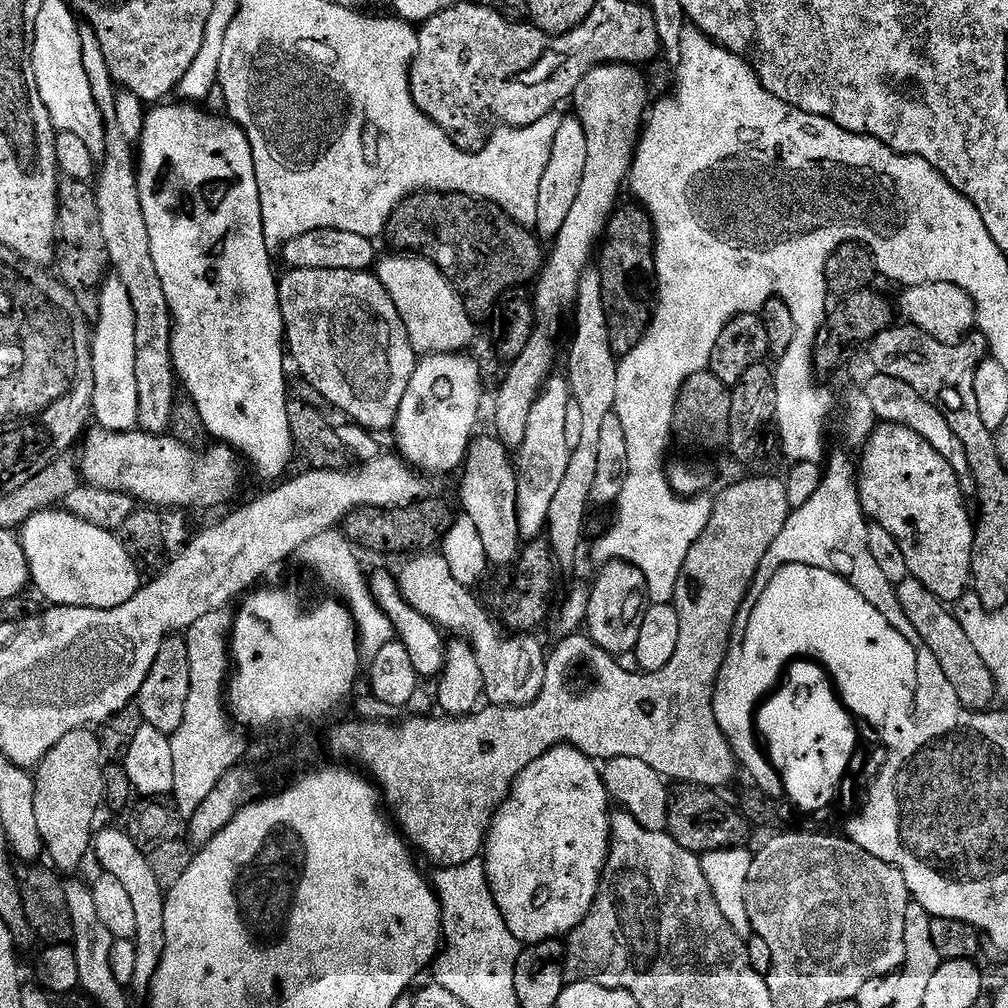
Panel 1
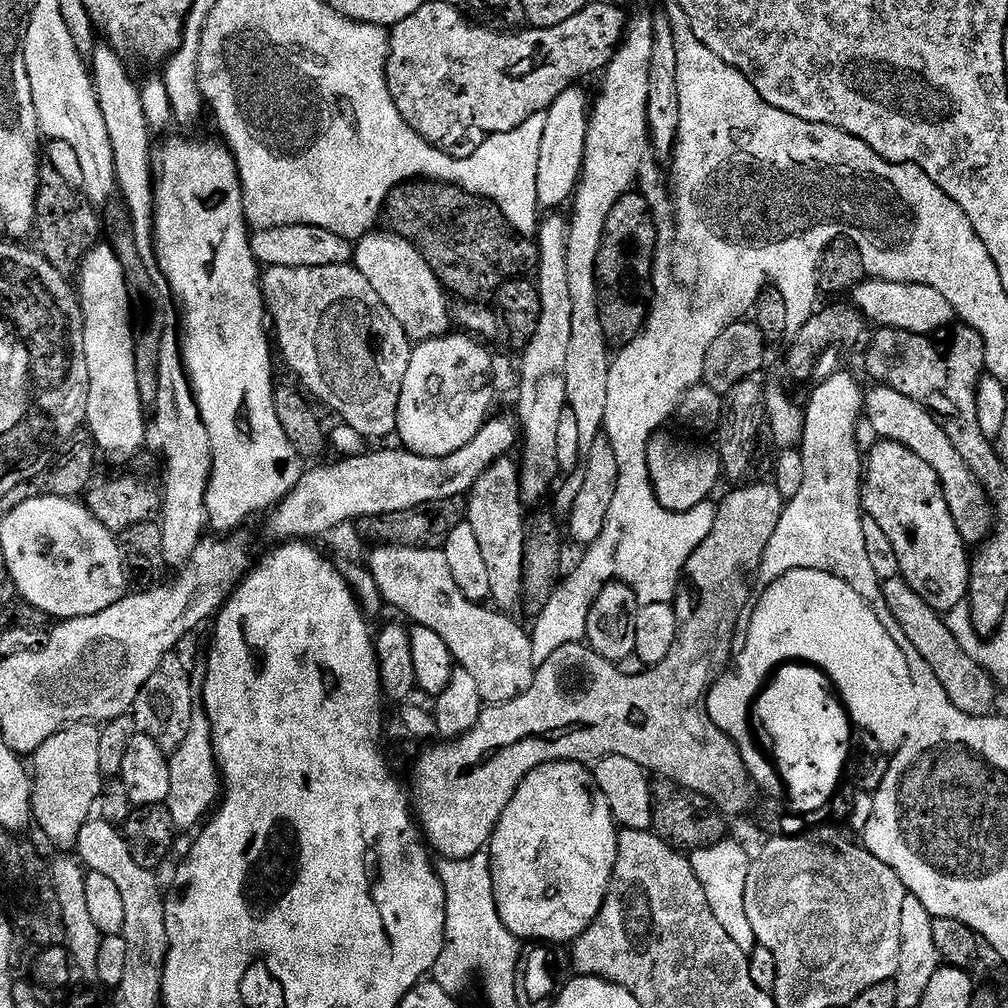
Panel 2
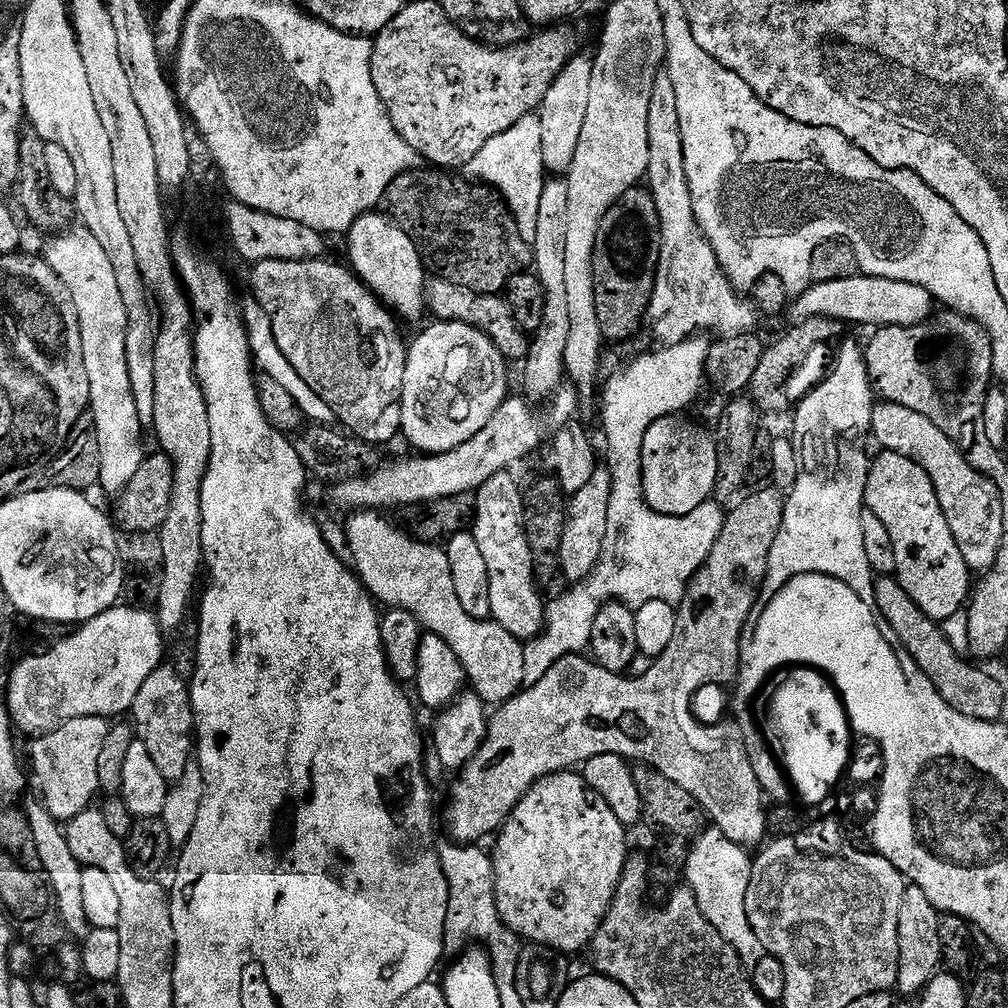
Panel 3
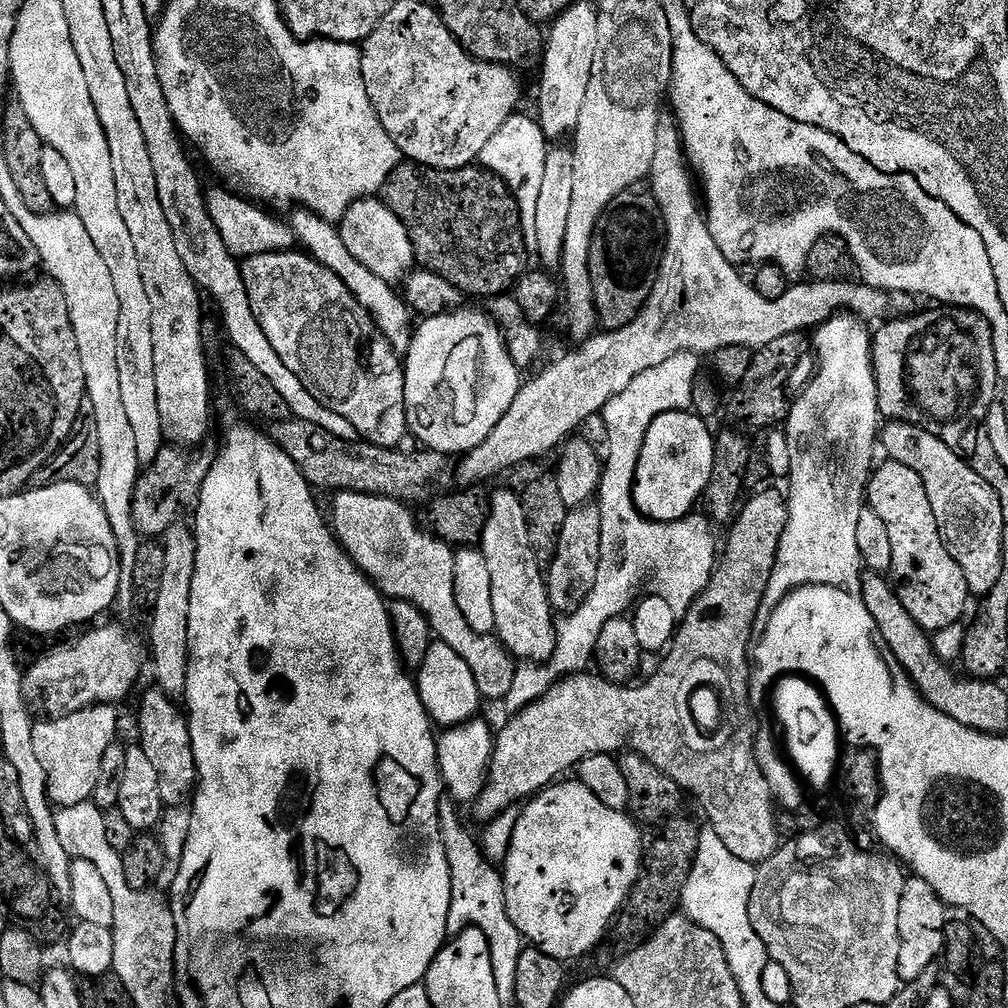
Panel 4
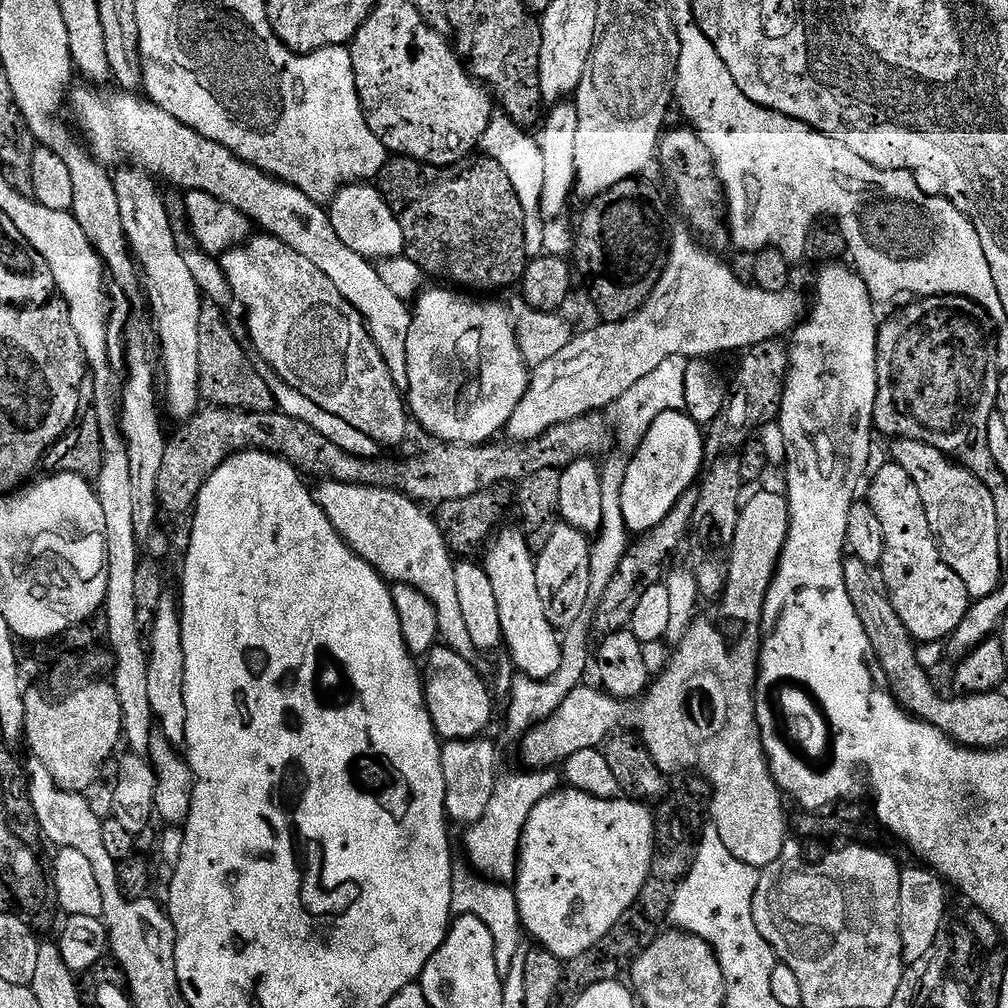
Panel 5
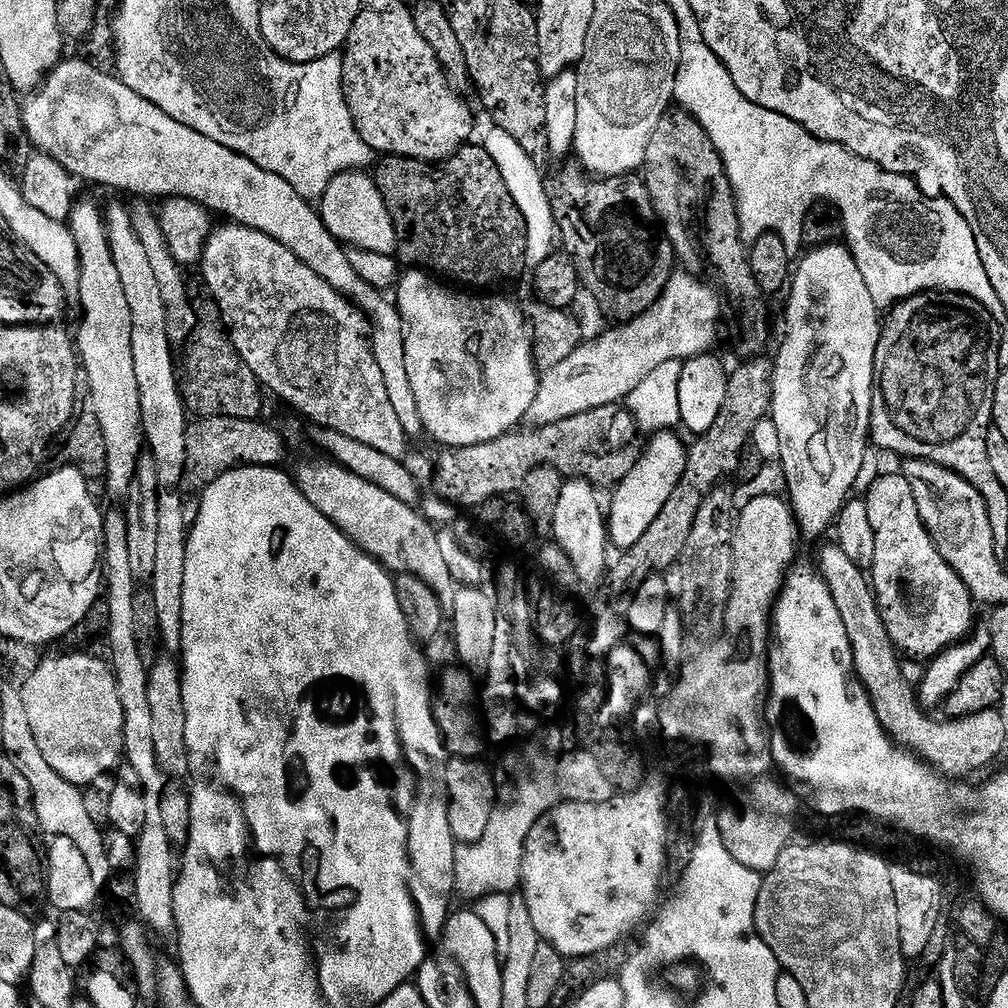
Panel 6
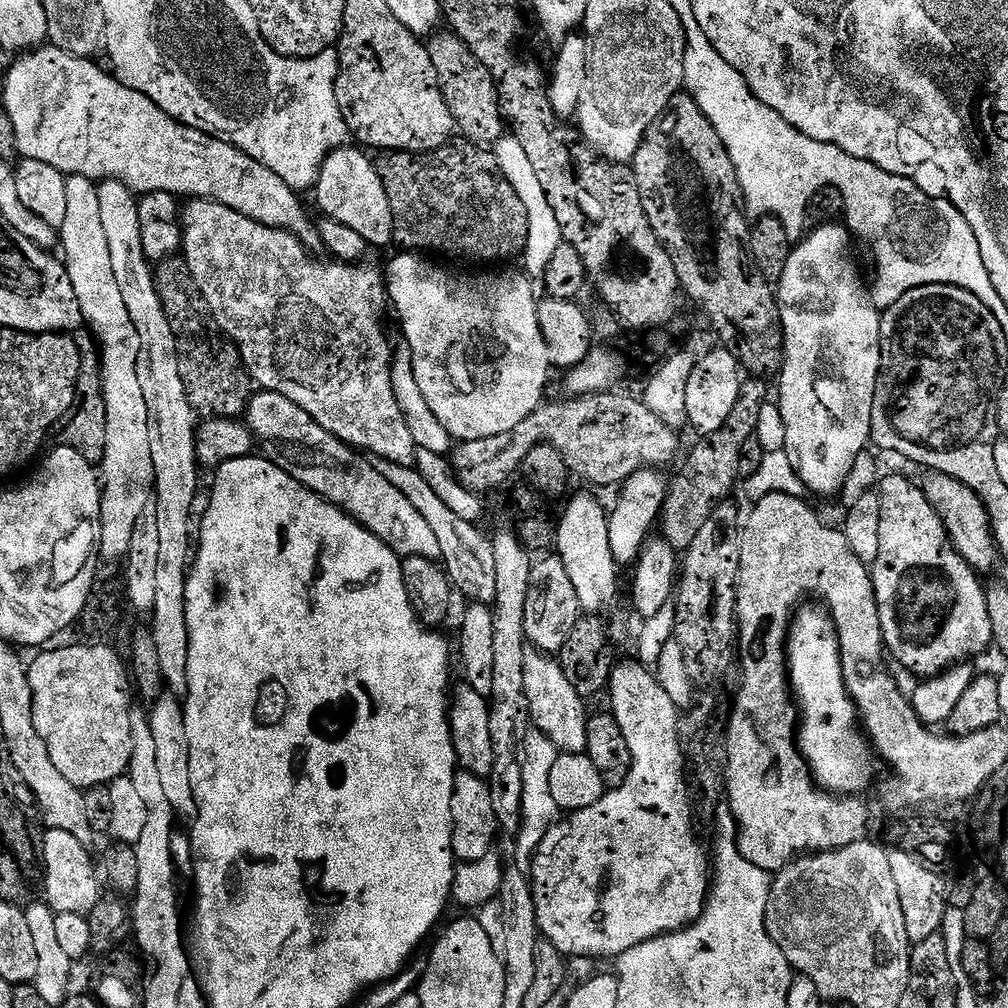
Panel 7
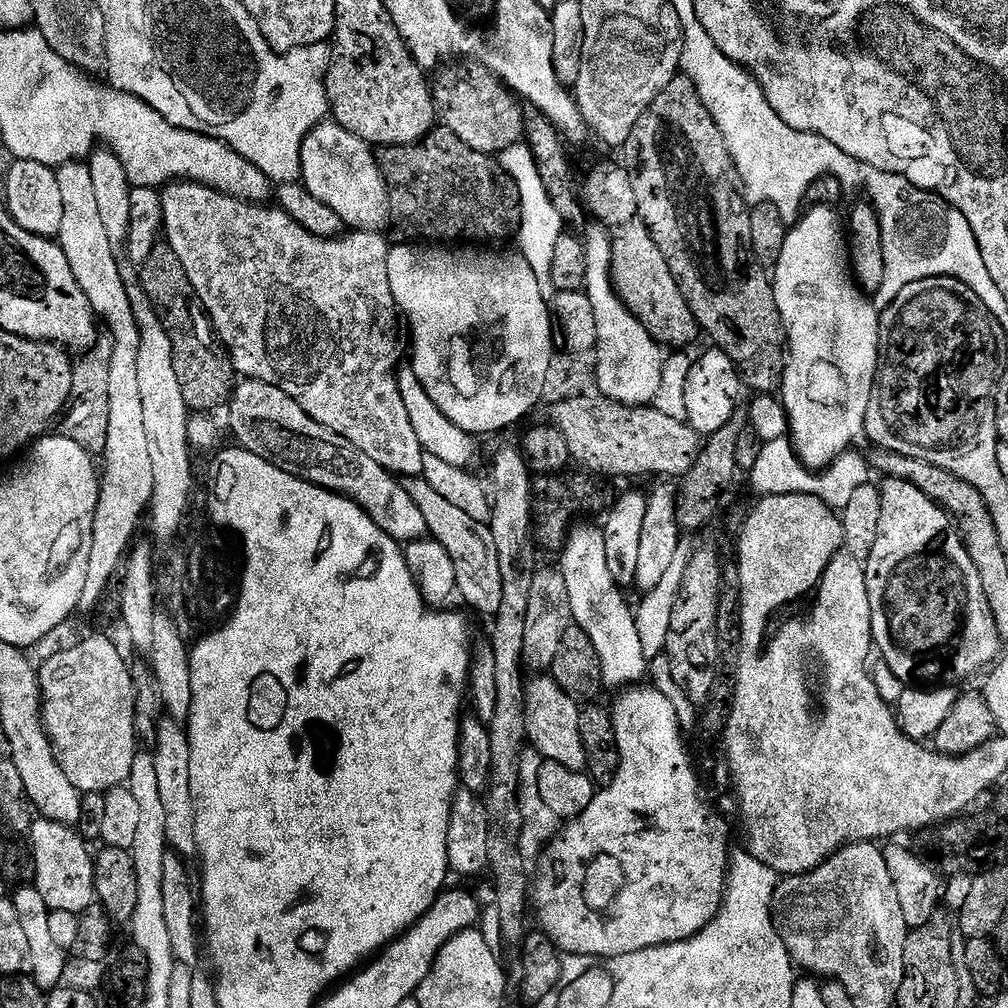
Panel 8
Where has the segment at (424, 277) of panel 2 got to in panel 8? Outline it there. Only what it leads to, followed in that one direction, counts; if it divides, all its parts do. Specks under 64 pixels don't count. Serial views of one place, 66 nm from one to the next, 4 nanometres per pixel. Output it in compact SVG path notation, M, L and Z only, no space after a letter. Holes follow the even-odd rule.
M322 122L306 137L300 151L300 175L310 194L330 206L349 229L383 233L389 227L390 198L377 153L340 124Z

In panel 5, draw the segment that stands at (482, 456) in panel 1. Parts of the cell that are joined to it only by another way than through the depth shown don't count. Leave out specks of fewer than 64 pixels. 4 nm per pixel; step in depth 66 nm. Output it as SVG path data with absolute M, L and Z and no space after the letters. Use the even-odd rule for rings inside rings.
M519 527L503 528L495 533L487 549L488 561L482 564L494 586L494 598L498 598L502 644L505 649L508 647L517 673L531 680L548 680L560 669L562 640L557 628L546 618L546 606L542 606L542 597L538 595L536 556L531 546Z

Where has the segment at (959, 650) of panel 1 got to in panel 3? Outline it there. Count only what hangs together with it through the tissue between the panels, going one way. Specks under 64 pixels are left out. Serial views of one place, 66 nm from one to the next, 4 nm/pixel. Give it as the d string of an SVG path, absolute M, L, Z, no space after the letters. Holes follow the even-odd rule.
M895 575L882 576L876 580L876 608L881 616L884 616L894 626L894 634L906 646L906 650L918 662L920 669L934 682L938 694L946 698L954 710L966 714L970 718L979 720L999 721L1004 712L1004 688L988 672L983 672L975 663L967 664L961 653L950 646L950 642L944 636L943 627L937 621L931 620L926 614L922 614L920 607L902 590L899 580Z

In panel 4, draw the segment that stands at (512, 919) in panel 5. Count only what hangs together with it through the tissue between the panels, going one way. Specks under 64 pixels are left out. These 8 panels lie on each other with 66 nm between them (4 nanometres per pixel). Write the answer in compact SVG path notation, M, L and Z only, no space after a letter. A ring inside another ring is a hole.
M452 793L439 796L439 826L442 842L450 862L451 902L447 914L449 935L456 935L464 928L477 927L483 930L491 946L491 966L494 969L498 998L506 1006L516 1003L518 958L524 949L520 931L510 922L505 904L504 877L501 871L485 857L479 841L466 830L458 812L458 800Z

